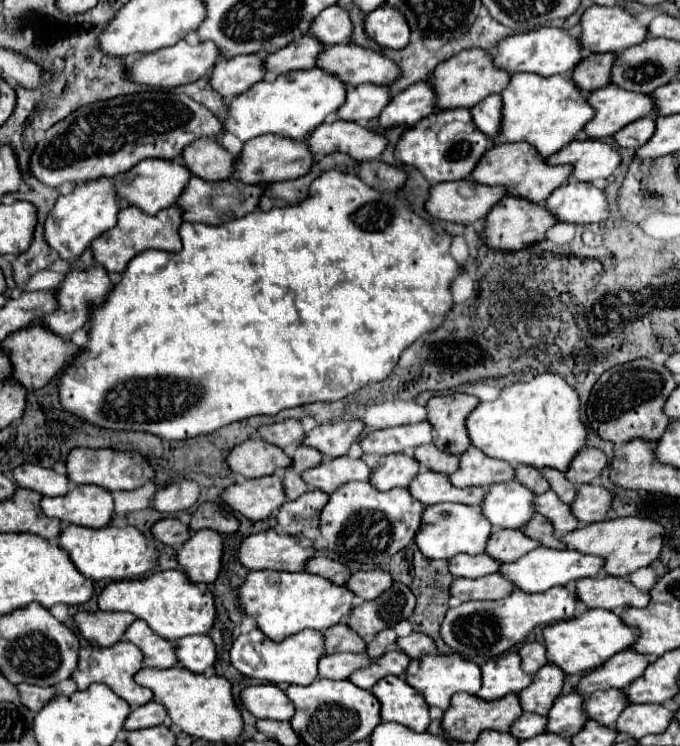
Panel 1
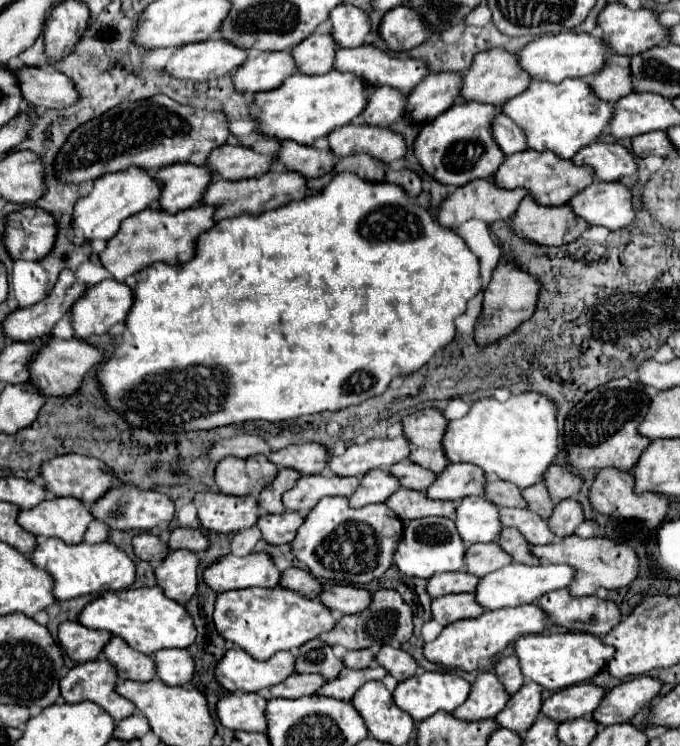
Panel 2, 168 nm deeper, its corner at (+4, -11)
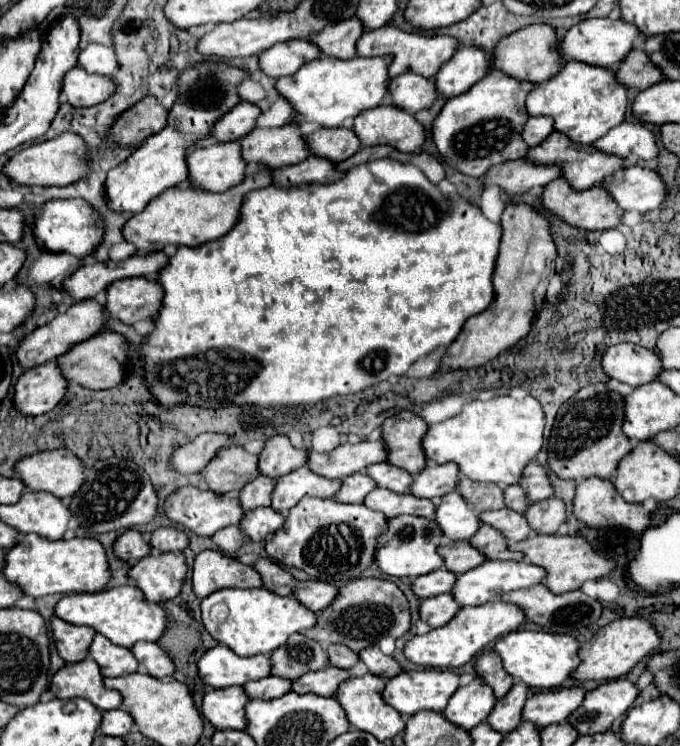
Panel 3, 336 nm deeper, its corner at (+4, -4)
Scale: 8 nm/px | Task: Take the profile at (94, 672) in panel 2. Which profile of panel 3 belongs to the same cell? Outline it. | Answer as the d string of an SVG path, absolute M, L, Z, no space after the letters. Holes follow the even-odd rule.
M90 657L78 663L66 663L50 681L50 689L58 699L86 697L100 711L112 711L122 705L122 695L104 685L100 667Z

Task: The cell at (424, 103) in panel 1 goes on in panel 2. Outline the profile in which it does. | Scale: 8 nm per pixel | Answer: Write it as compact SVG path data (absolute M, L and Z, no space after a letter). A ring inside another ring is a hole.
M428 72L428 76L408 94L408 112L412 122L428 122L448 110L462 88L462 72Z

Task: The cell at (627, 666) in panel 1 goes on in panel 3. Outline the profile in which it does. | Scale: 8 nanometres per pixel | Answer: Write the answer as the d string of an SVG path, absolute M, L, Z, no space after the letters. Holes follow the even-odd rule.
M568 687L554 691L540 691L528 697L522 717L532 721L536 727L546 727L552 723L564 723L584 701L584 687Z

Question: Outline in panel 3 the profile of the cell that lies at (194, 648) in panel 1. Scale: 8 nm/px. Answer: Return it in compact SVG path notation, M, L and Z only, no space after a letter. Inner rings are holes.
M138 643L132 647L134 657L146 667L146 671L156 677L172 677L174 675L174 661L170 661L170 655L158 645L158 643Z

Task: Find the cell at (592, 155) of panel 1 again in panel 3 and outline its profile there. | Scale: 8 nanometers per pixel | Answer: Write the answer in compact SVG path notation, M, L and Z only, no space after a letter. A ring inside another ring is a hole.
M620 123L610 129L606 137L600 137L592 143L592 147L606 155L616 155L620 159L636 157L636 159L656 159L658 147L654 133L642 123Z

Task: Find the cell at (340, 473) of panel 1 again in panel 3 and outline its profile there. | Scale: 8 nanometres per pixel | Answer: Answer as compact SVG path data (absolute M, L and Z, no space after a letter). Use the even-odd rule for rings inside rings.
M296 469L276 481L272 493L272 507L280 513L288 513L302 497L334 497L340 489L342 479L326 479L310 469Z

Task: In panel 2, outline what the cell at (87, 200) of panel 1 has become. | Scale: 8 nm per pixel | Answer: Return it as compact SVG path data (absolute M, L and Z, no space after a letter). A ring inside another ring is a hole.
M126 168L126 172L116 172L110 176L102 176L94 182L94 188L88 196L80 198L74 208L74 242L84 244L90 240L110 240L120 222L128 216L142 212L144 208L156 204L160 198L160 186L150 172L144 168Z

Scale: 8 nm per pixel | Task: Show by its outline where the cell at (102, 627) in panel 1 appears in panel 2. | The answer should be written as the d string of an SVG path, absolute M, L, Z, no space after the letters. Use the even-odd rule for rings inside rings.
M62 622L58 626L58 642L66 656L78 664L100 658L102 648L112 638L110 632L90 630L78 622Z

